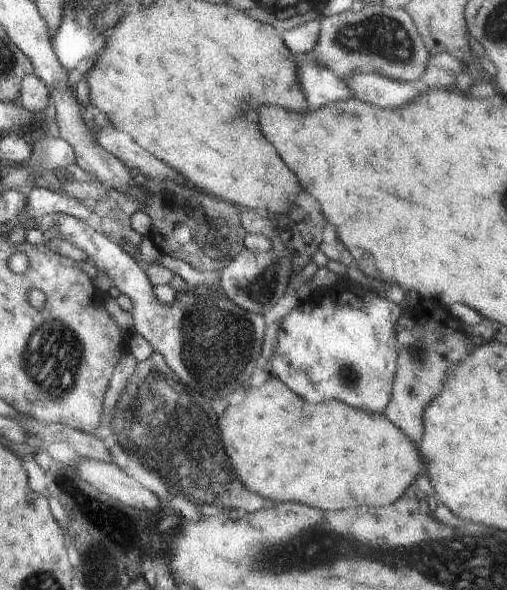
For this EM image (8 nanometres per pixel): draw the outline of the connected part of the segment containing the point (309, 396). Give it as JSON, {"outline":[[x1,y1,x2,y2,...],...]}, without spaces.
{"outline":[[339,278,337,283,324,291,298,301,295,308,281,318,269,362,265,356,267,370,271,366,271,374,307,402,341,400,355,408,381,414,389,404,392,390,396,369,396,332,393,325,402,314,401,310,399,305,377,296,376,292,359,288,359,283,353,284,350,280]]}

